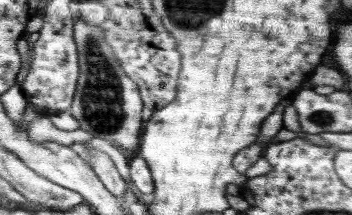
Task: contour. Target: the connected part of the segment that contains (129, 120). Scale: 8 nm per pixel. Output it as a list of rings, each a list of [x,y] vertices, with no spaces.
[[[73,18],[73,36],[80,66],[75,96],[71,103],[71,115],[78,121],[79,129],[110,141],[121,151],[136,153],[144,129],[143,101],[136,83],[119,66],[112,48],[98,27]]]

